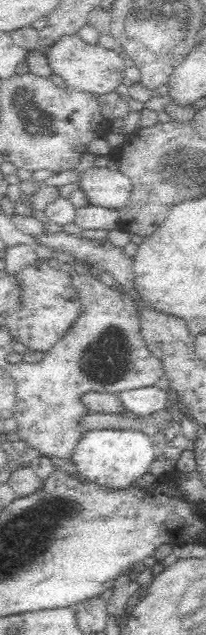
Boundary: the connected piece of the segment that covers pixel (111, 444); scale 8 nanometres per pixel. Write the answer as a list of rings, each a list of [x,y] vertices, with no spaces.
[[[92,430],[79,441],[72,461],[89,482],[111,491],[125,490],[145,476],[156,459],[158,451],[149,438],[137,430]]]

